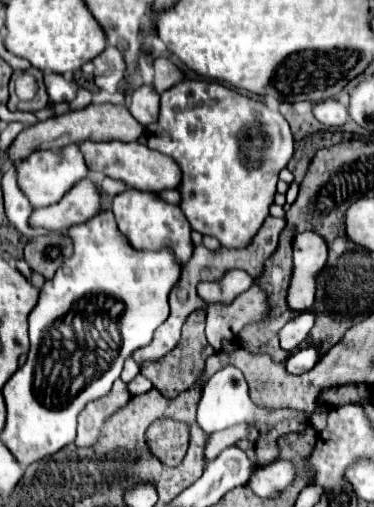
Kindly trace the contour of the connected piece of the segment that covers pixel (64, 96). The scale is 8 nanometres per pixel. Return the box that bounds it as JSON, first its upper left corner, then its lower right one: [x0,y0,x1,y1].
[44,74,78,102]

